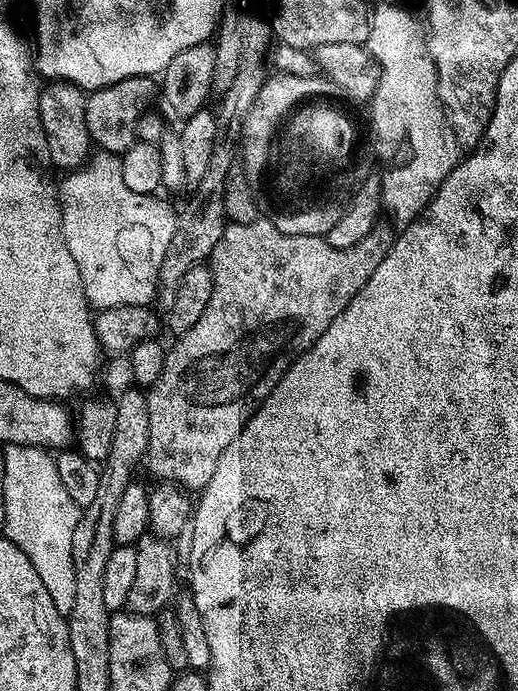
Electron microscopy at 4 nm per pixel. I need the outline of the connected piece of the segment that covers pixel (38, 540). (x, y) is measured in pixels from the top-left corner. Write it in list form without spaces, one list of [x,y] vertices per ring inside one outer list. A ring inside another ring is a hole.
[[[3,445],[4,451],[4,496],[2,502],[6,506],[6,518],[2,522],[3,535],[30,558],[30,566],[38,570],[38,578],[42,578],[42,586],[46,586],[46,594],[54,601],[58,610],[68,613],[74,606],[74,554],[70,550],[70,541],[74,535],[74,526],[78,526],[81,509],[66,494],[62,486],[62,478],[58,478],[58,466],[53,453],[44,448],[31,448],[28,445]]]

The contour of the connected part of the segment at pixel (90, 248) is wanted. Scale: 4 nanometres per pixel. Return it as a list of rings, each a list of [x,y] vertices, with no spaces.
[[[103,150],[97,153],[79,171],[69,171],[61,184],[59,181],[60,225],[64,231],[64,241],[78,266],[84,293],[93,309],[120,307],[123,304],[151,305],[156,296],[156,279],[160,276],[160,267],[168,252],[170,256],[170,249],[178,236],[178,220],[176,224],[171,206],[159,200],[159,195],[138,194],[130,190],[126,182],[122,182],[119,155]]]

